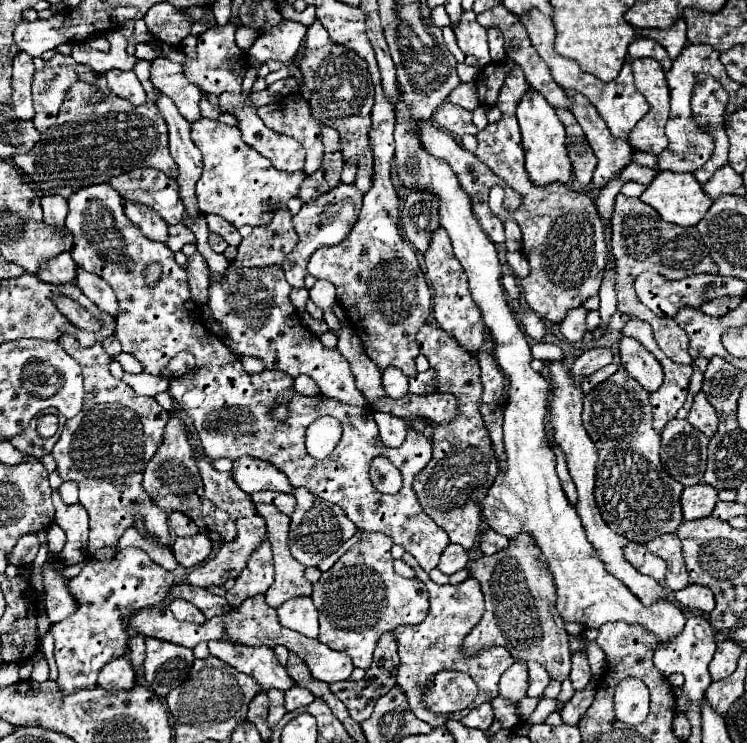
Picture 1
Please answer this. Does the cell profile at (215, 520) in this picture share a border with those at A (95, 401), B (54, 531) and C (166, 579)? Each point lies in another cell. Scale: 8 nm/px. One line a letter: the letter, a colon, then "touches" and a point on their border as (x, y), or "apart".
A: touches (146, 466)
B: apart
C: apart

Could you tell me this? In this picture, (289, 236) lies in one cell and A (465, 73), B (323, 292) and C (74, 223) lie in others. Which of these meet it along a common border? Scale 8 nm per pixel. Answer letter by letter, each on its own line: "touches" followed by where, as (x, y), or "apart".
A: apart
B: apart
C: apart

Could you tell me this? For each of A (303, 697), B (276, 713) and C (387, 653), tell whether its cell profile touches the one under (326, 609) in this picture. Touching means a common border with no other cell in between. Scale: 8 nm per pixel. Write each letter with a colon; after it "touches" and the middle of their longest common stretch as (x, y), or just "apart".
A: apart
B: apart
C: touches (377, 643)

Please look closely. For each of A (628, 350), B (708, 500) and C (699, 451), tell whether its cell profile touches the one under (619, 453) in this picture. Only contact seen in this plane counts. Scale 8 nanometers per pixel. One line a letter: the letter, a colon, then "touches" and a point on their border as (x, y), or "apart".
A: touches (640, 384)
B: touches (679, 504)
C: touches (662, 464)

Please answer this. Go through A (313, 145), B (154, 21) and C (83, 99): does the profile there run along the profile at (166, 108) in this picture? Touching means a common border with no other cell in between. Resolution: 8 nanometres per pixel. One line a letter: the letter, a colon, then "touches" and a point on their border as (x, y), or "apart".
A: apart
B: apart
C: touches (167, 138)

